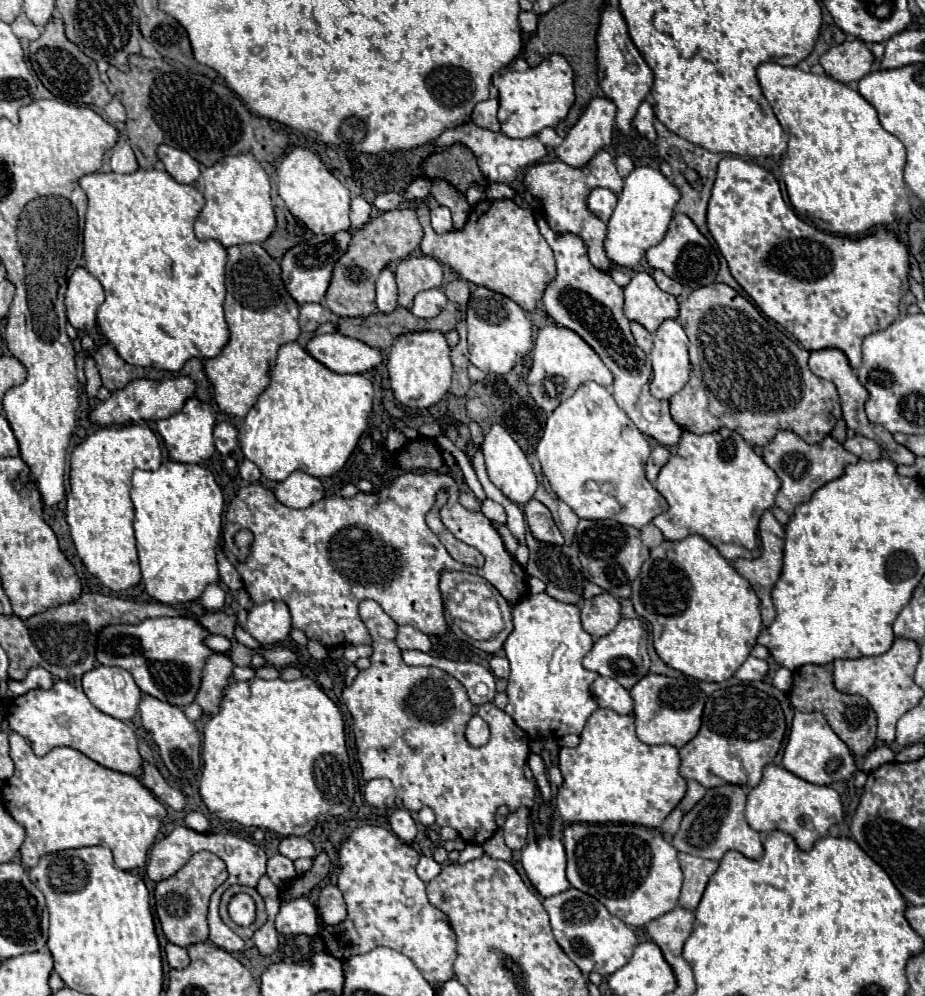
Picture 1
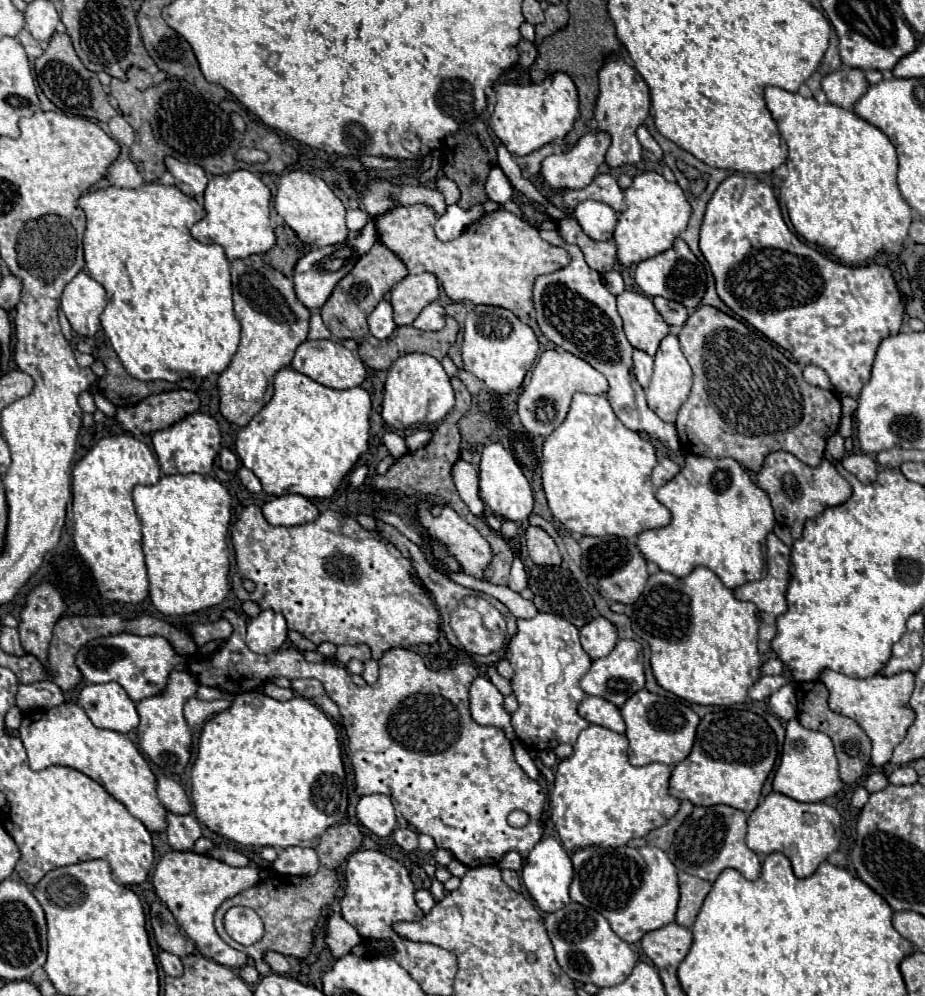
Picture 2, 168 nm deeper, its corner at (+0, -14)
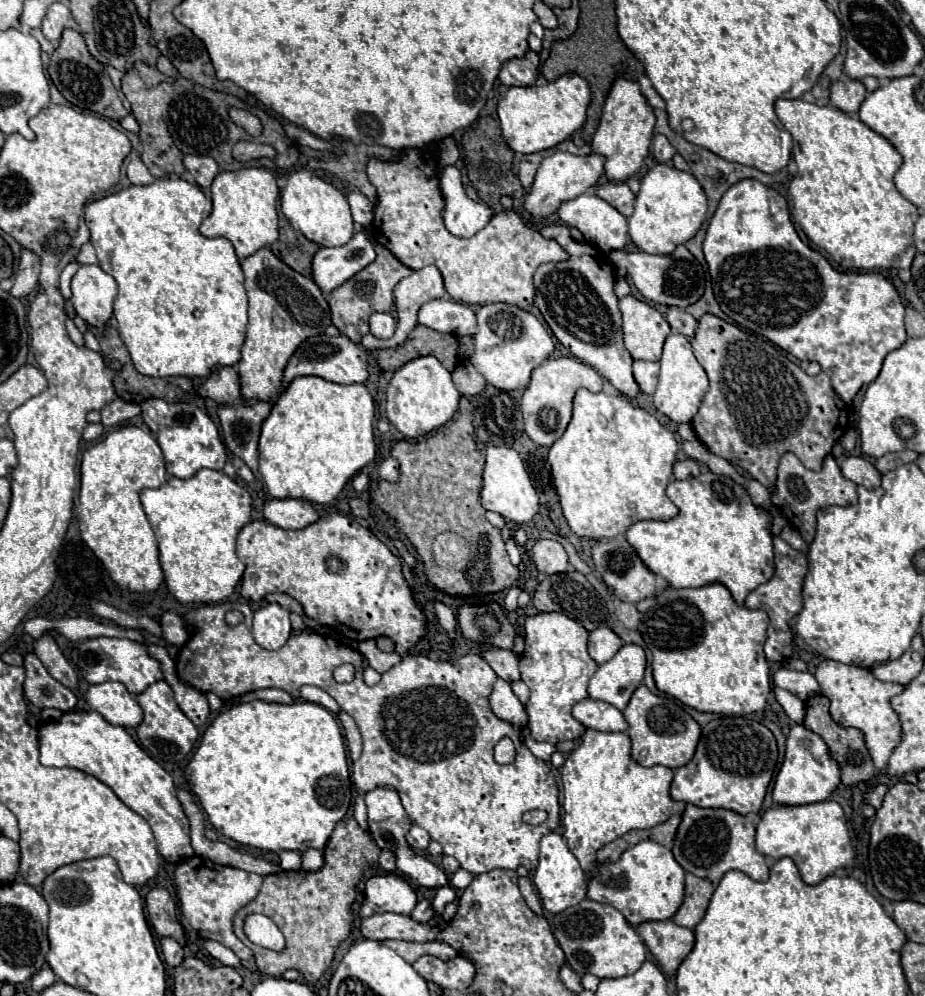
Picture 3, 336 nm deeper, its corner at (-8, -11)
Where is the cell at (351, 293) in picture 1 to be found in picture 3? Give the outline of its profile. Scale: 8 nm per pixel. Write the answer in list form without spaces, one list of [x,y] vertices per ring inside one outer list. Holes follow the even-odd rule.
[[[376,244],[376,260],[366,266],[364,270],[360,270],[358,274],[354,274],[350,280],[346,280],[342,286],[334,288],[328,294],[328,304],[332,308],[332,324],[346,334],[352,342],[360,342],[362,336],[368,334],[368,318],[374,312],[392,312],[394,306],[394,286],[404,278],[410,276],[412,270],[406,268],[390,250],[386,250],[384,246]]]

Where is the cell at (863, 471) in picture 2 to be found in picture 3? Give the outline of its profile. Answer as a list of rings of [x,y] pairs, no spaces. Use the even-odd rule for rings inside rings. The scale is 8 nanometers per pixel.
[[[848,456],[842,462],[842,474],[846,480],[854,482],[854,484],[862,484],[868,490],[874,490],[880,486],[880,472],[874,468],[872,462],[868,462],[866,458],[860,456]]]

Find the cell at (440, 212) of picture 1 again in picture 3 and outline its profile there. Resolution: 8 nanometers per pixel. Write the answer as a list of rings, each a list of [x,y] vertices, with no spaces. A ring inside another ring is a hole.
[[[444,166],[440,184],[446,198],[444,224],[450,234],[470,238],[488,224],[492,210],[486,204],[480,204],[466,196],[462,188],[462,176],[456,166]]]

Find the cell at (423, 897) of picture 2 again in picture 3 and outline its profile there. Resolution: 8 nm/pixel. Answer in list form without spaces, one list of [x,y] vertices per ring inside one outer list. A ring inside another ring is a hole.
[[[428,900],[418,902],[416,908],[414,908],[412,914],[410,914],[410,918],[412,918],[414,922],[420,922],[420,924],[426,924],[432,916],[434,916],[434,910],[432,910],[432,904],[430,904]]]

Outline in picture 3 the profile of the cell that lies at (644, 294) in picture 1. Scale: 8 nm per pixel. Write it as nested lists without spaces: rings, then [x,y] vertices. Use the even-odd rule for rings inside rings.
[[[624,296],[620,300],[620,312],[624,346],[632,360],[658,362],[662,356],[662,344],[670,334],[666,318],[656,308],[634,296]]]

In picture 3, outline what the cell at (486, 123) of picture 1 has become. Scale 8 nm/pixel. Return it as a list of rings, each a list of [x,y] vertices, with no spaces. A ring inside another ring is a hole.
[[[582,194],[560,206],[558,216],[572,228],[578,228],[586,242],[602,252],[620,250],[628,242],[626,218],[598,196]]]

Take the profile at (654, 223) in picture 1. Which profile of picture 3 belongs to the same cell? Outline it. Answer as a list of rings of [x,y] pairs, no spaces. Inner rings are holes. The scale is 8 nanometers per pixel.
[[[656,164],[640,182],[634,214],[628,218],[632,242],[648,254],[672,254],[676,246],[686,244],[706,220],[708,200],[700,182],[674,166]]]

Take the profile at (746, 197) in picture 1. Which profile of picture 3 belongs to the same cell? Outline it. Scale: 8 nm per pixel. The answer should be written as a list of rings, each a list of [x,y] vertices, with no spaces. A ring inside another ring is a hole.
[[[740,180],[740,182],[736,182],[736,184],[722,196],[722,200],[720,200],[720,204],[718,204],[718,210],[716,210],[716,214],[712,216],[710,226],[708,226],[708,230],[706,230],[706,238],[704,238],[704,258],[706,258],[706,262],[708,262],[708,272],[710,272],[710,276],[712,276],[714,296],[716,296],[716,302],[720,304],[722,312],[724,312],[728,318],[732,318],[738,326],[742,326],[742,328],[746,328],[746,330],[752,330],[754,334],[760,334],[760,336],[768,338],[770,342],[778,344],[782,350],[786,350],[788,354],[796,356],[798,360],[818,362],[818,364],[822,366],[822,370],[830,376],[836,394],[838,394],[846,404],[852,402],[852,398],[856,396],[856,392],[858,392],[864,384],[870,384],[870,382],[878,376],[878,372],[880,372],[880,368],[882,368],[882,360],[886,358],[886,354],[892,352],[892,350],[896,350],[896,348],[900,348],[900,346],[906,342],[906,332],[904,332],[904,306],[902,306],[902,302],[900,302],[900,296],[898,296],[896,288],[894,288],[884,276],[880,276],[878,272],[866,272],[866,274],[854,274],[854,272],[844,274],[844,272],[836,272],[820,252],[812,250],[810,246],[806,246],[806,244],[798,238],[796,228],[794,228],[794,224],[792,224],[792,220],[790,220],[790,212],[788,212],[788,204],[786,204],[784,196],[778,194],[776,190],[772,190],[772,188],[764,186],[764,184],[760,184],[758,180]]]

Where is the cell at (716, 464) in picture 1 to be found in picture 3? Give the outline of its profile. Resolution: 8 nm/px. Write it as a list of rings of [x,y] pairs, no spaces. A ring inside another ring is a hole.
[[[704,472],[696,480],[672,480],[666,486],[666,496],[678,506],[678,516],[670,520],[640,520],[634,522],[626,540],[636,550],[640,560],[652,574],[662,576],[672,588],[700,588],[708,584],[722,584],[730,590],[738,604],[760,584],[768,582],[774,574],[774,554],[772,554],[772,534],[770,534],[770,514],[752,504],[750,496],[742,486],[738,486],[728,476],[718,476],[714,472]]]

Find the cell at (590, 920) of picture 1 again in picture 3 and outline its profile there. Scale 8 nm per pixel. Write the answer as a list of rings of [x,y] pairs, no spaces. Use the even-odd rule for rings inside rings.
[[[582,900],[554,916],[554,938],[566,954],[566,962],[576,974],[594,974],[598,978],[620,978],[636,972],[646,960],[646,946],[628,920],[610,904]]]

